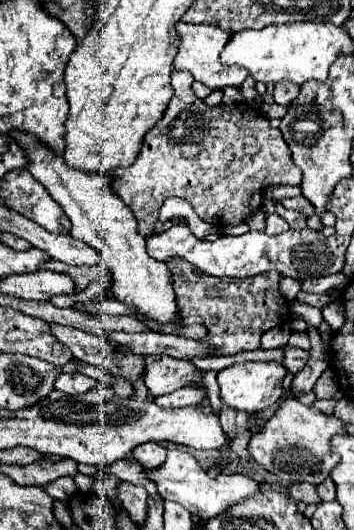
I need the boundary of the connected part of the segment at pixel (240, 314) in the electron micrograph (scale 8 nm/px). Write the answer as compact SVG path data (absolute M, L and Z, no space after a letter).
M181 258L165 262L173 272L173 290L181 312L181 328L191 324L203 324L207 328L205 344L215 346L213 356L237 354L261 348L261 336L279 324L289 320L289 302L279 294L279 272L265 272L247 280L213 278Z

